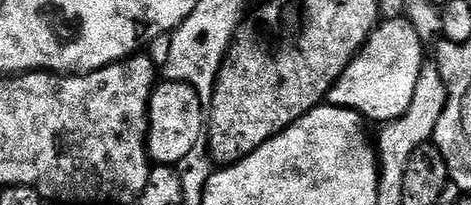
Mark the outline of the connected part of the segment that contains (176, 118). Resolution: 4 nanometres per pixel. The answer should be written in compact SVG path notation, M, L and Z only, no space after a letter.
M162 81L153 87L149 101L149 156L158 166L176 167L202 141L207 130L207 110L195 87Z

